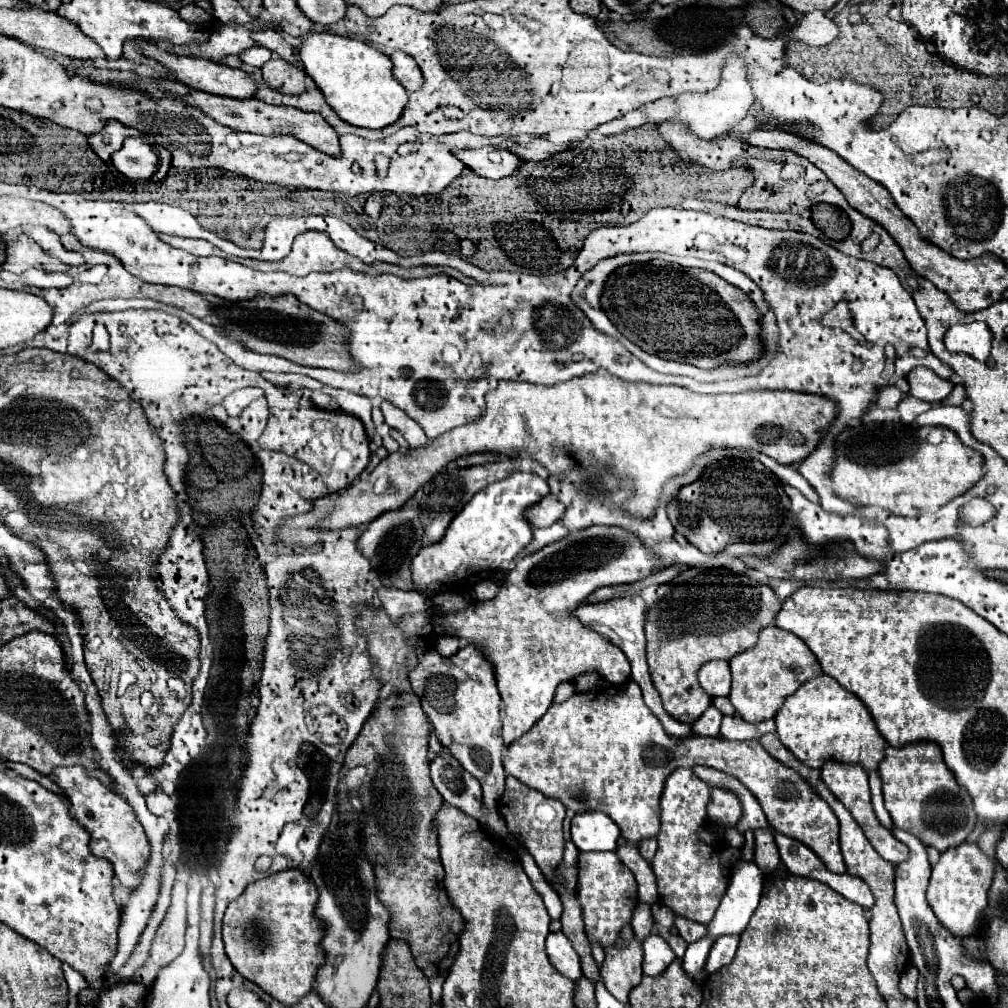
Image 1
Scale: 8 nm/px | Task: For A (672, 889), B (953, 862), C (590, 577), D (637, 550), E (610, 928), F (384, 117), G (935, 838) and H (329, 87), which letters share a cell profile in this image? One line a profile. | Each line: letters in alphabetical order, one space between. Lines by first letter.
A
B
C D
E
F H
G

